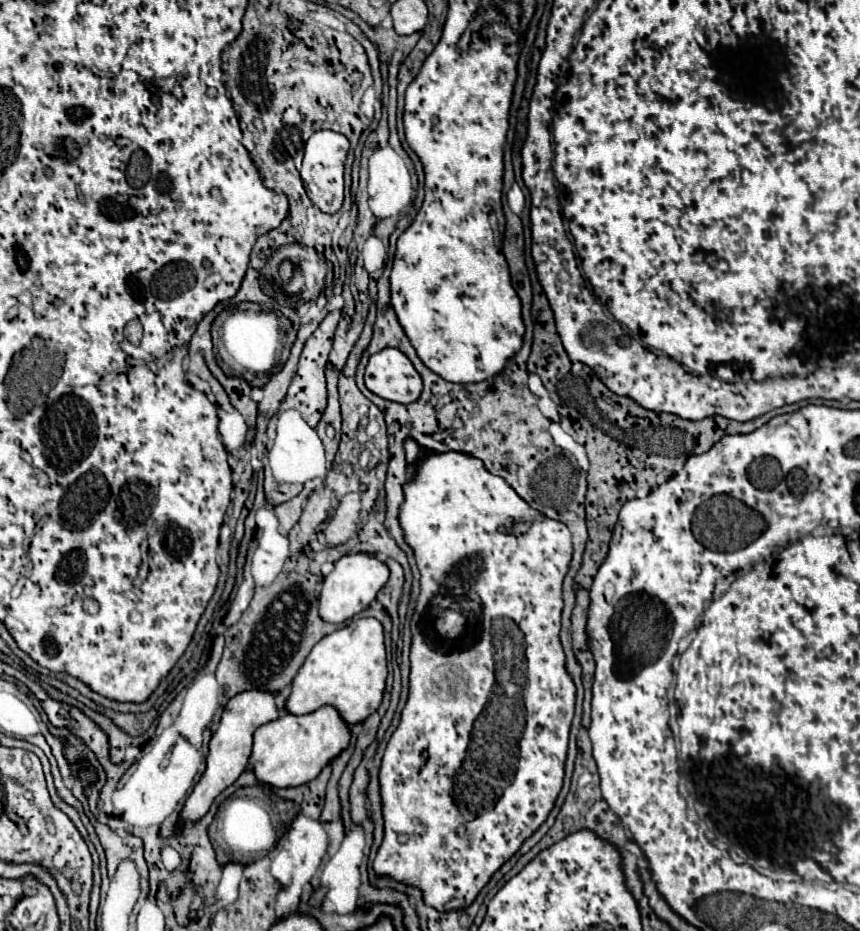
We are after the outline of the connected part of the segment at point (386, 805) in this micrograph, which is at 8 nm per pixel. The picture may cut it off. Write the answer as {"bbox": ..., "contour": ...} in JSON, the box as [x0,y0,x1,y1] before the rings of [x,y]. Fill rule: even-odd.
{"bbox":[373,439,576,911],"contour":[[[405,439],[405,459],[407,465],[413,467],[413,477],[403,485],[403,503],[401,503],[401,513],[399,513],[399,525],[403,529],[403,537],[407,545],[415,553],[415,561],[421,573],[421,593],[411,617],[411,633],[413,633],[413,643],[411,643],[411,677],[409,677],[409,697],[407,703],[401,711],[401,721],[397,729],[393,731],[385,755],[381,759],[381,769],[379,769],[379,793],[381,793],[381,809],[383,809],[383,821],[385,821],[385,837],[383,843],[377,851],[373,869],[379,877],[391,877],[399,883],[413,885],[421,889],[425,905],[431,905],[441,911],[457,911],[457,909],[467,909],[479,891],[487,885],[487,881],[493,875],[493,863],[497,869],[497,863],[505,863],[511,855],[515,855],[521,847],[521,843],[531,837],[541,823],[547,819],[549,811],[555,806],[555,799],[561,791],[563,785],[563,767],[565,767],[565,757],[567,757],[567,743],[565,737],[569,737],[569,729],[575,715],[576,687],[565,667],[565,653],[559,641],[559,631],[561,631],[561,611],[563,611],[563,579],[569,571],[569,563],[573,557],[573,537],[569,529],[555,519],[549,519],[529,507],[515,491],[513,487],[503,479],[493,473],[489,473],[483,465],[481,459],[469,455],[469,453],[459,453],[459,451],[449,451],[449,453],[433,453],[431,449],[421,449],[417,441]],[[479,553],[483,559],[481,571],[477,575],[469,575],[469,581],[473,585],[473,591],[481,597],[483,603],[483,639],[479,639],[477,645],[473,645],[467,651],[453,651],[453,653],[439,653],[433,651],[427,643],[421,643],[423,633],[419,629],[419,619],[425,615],[430,605],[431,597],[437,593],[437,585],[443,585],[447,579],[447,573],[453,571],[453,567],[463,561],[467,555]],[[465,821],[479,821],[479,829],[471,833],[471,823]]]}

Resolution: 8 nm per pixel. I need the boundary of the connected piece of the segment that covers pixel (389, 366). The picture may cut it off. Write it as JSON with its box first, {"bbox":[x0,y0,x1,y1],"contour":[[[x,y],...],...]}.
{"bbox":[365,347,423,405],"contour":[[[395,347],[371,355],[365,369],[365,383],[371,393],[405,405],[417,401],[423,391],[423,381],[413,363]]]}

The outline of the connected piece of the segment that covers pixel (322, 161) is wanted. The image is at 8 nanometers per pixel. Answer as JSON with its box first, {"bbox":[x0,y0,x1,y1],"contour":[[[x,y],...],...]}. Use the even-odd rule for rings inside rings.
{"bbox":[301,131,349,213],"contour":[[[317,131],[309,137],[305,145],[305,157],[301,165],[301,179],[307,197],[323,213],[337,213],[344,201],[345,157],[349,151],[349,141],[345,135],[335,131]]]}

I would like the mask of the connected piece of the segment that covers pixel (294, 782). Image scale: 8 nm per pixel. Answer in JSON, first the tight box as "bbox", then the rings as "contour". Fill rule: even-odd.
{"bbox":[251,707,349,787],"contour":[[[321,707],[307,715],[283,713],[279,719],[261,725],[255,731],[251,769],[259,783],[271,787],[299,787],[315,779],[321,769],[349,745],[347,723],[333,707]]]}

